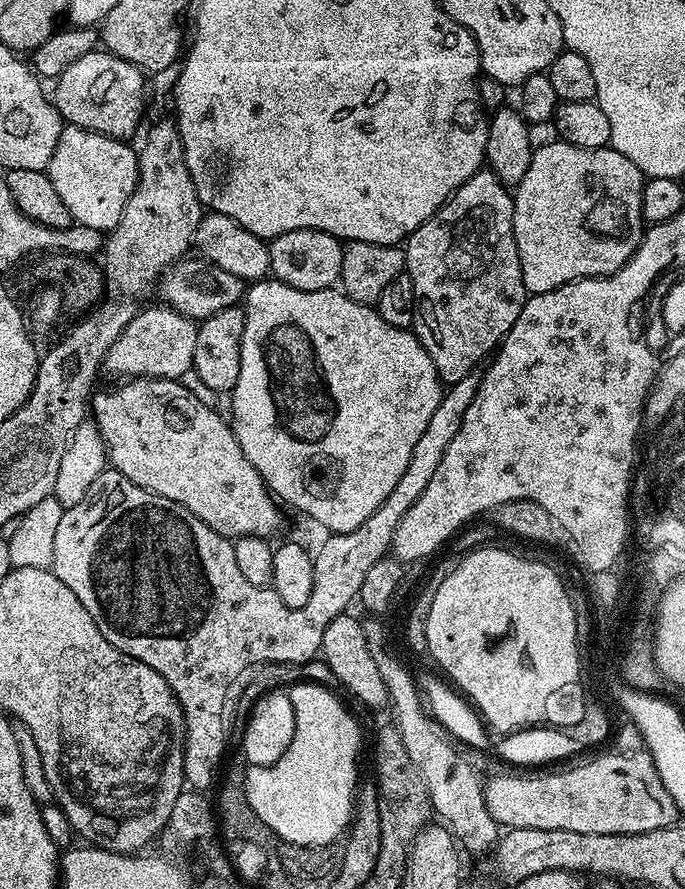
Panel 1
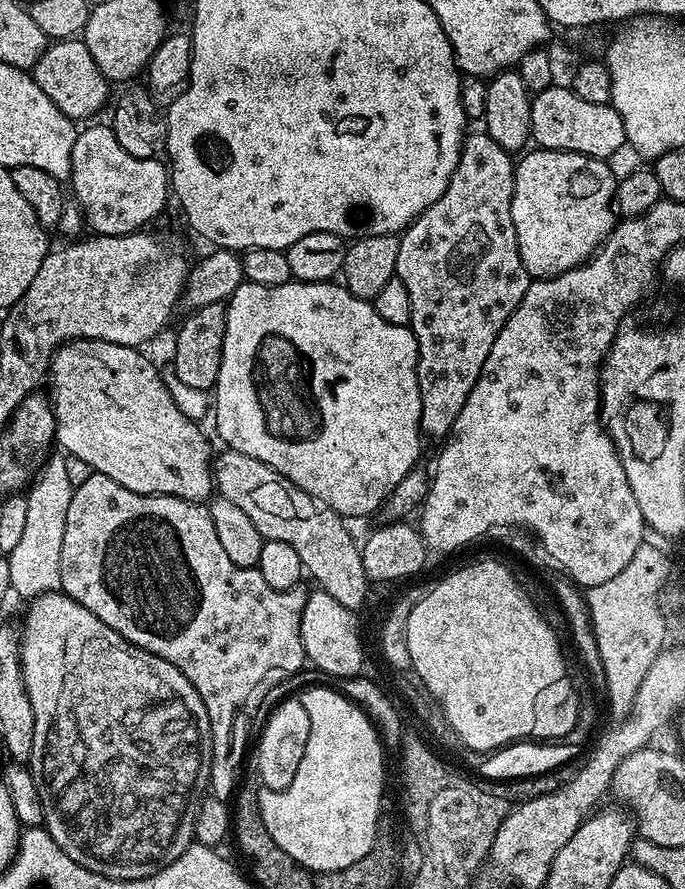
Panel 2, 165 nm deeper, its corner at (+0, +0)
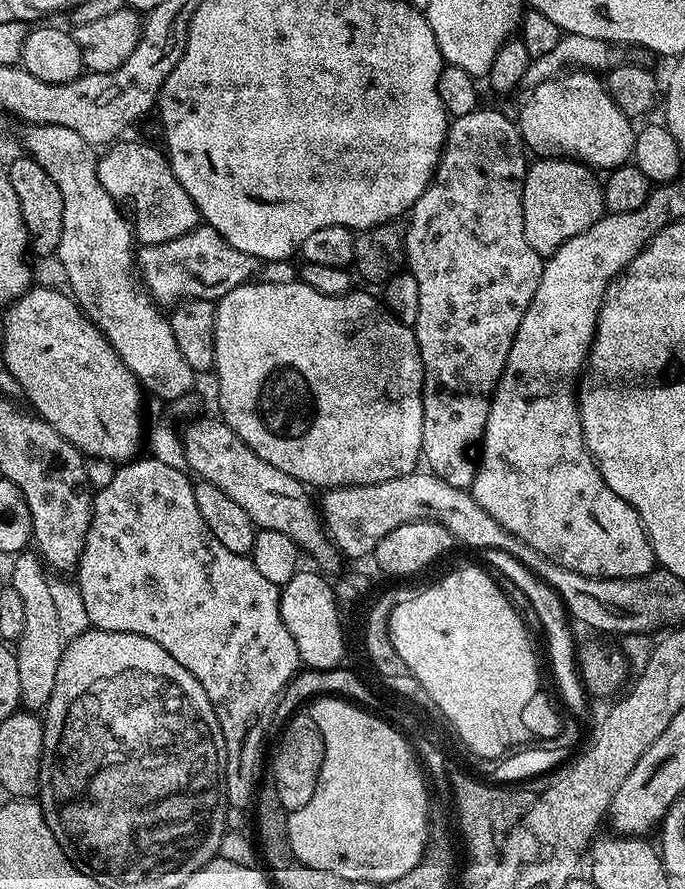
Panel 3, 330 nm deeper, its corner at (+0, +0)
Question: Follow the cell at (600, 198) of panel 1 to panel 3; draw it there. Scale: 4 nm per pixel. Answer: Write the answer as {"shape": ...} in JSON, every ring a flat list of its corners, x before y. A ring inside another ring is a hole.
{"shape":[[540,158,529,163,524,183,524,233,540,257,551,256,562,242,590,230,605,215,604,189,592,175,591,167,567,158]]}

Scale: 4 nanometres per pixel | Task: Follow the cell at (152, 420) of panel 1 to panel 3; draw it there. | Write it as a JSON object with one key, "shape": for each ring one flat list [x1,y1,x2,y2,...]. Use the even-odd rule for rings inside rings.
{"shape":[[29,287,28,291,20,293,11,304,8,305,4,316,4,348,2,354,6,358,6,366,10,366,10,374,14,374,14,378,18,378,18,382,24,391,23,399,29,400,33,404,35,415,42,417,50,426,54,426,54,430,58,430,58,434,62,434,62,438,66,438,69,442,83,452,85,457,94,460,110,460,113,462,128,462,137,455,136,452,142,448,142,441,146,436,146,424,140,421,140,396,142,397,142,389,140,381,136,379,135,374,128,369,122,362,122,358,118,358,118,354,114,350,114,346,110,346,108,341,100,331,97,330,95,324,85,316,80,305,67,291,59,292,56,288,36,288]]}

